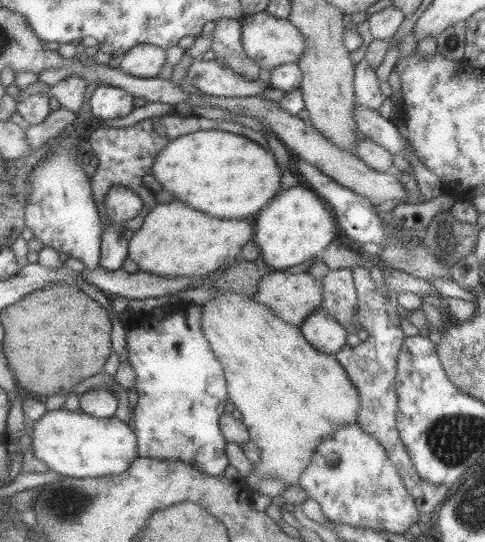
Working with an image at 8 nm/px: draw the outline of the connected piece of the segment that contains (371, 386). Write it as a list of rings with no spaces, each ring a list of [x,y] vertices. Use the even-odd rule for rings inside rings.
[[[355,266],[353,279],[358,295],[353,322],[355,326],[365,328],[369,339],[356,347],[343,347],[337,353],[337,357],[339,364],[343,365],[359,392],[361,409],[356,423],[364,429],[365,434],[373,436],[379,444],[383,445],[387,456],[395,464],[404,485],[414,498],[415,506],[420,512],[431,513],[445,500],[449,487],[446,484],[431,484],[418,475],[413,459],[409,456],[396,427],[396,412],[399,409],[396,386],[397,363],[403,341],[406,340],[396,303],[377,294],[377,286],[371,278],[369,269]]]

